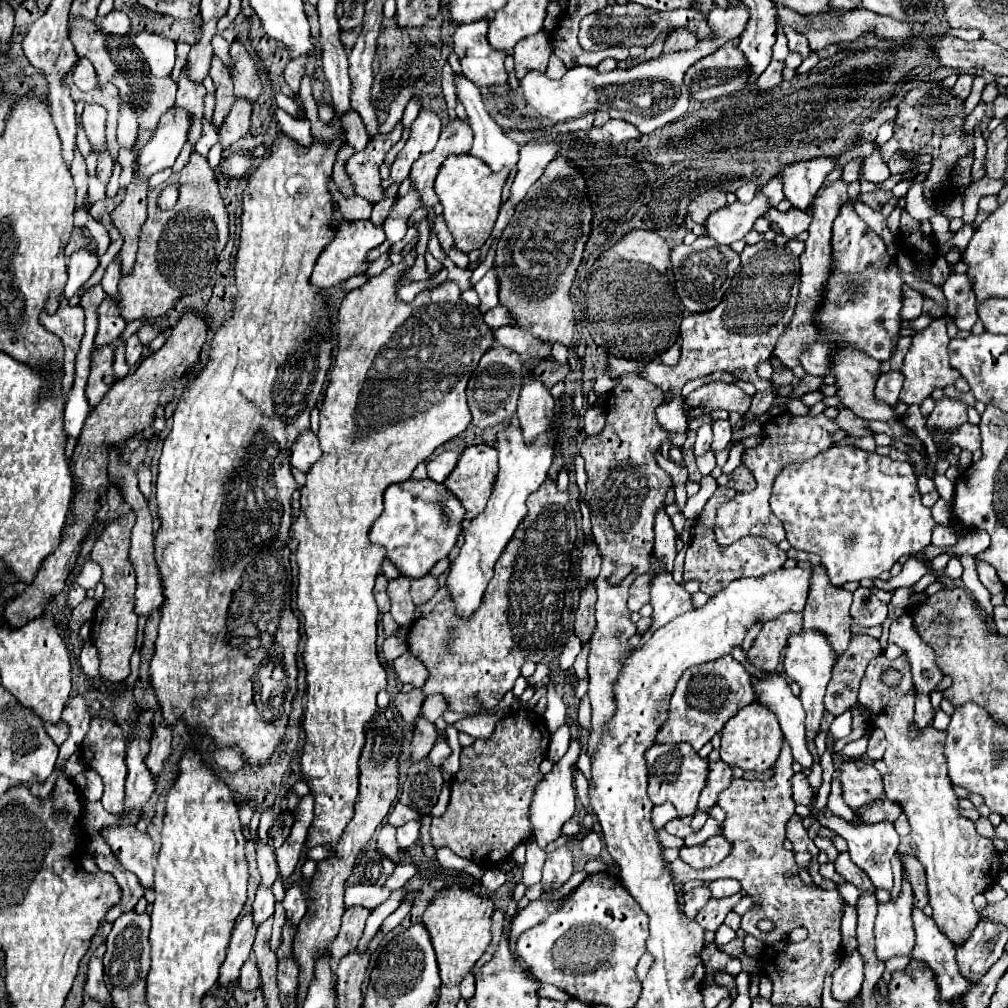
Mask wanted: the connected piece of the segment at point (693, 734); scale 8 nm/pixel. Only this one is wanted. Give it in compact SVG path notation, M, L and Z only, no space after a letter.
M720 657L718 661L708 661L702 665L694 665L682 673L668 709L668 719L654 743L690 743L694 751L700 751L716 733L720 733L722 725L734 717L742 707L756 701L756 693L750 687L750 673L732 657Z

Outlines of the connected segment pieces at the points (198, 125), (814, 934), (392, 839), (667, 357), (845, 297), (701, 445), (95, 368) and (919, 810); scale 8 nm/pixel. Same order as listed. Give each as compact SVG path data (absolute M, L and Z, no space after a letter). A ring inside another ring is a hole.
M184 71L180 75L180 81L178 81L178 93L176 93L176 103L186 109L190 113L190 119L192 119L192 125L190 125L190 131L188 131L188 143L194 147L196 141L200 139L202 135L202 117L204 117L204 87L202 85L196 85L192 81L188 81L184 77Z
M784 739L782 751L776 765L772 765L774 775L766 781L756 779L732 779L730 787L718 795L718 805L726 811L726 821L722 825L724 837L732 843L730 855L716 867L692 869L682 859L668 863L670 875L674 877L676 891L682 891L688 881L710 883L714 879L732 877L738 879L742 889L754 897L754 905L746 915L742 915L742 929L758 937L766 945L770 959L762 963L764 973L774 983L772 1003L782 1005L812 1005L820 1007L824 975L832 973L840 965L840 919L842 919L842 897L838 891L810 889L806 887L794 863L794 853L784 849L784 827L794 815L794 799L790 791L792 771L790 743ZM770 919L774 923L772 931L760 931L758 921ZM794 927L806 927L808 939L802 943L790 943L788 933Z
M384 825L378 835L376 835L376 847L382 855L386 855L390 861L396 861L398 859L398 853L400 853L400 847L396 843L396 835L394 835L394 827L390 825Z
M678 341L672 345L672 347L668 347L658 359L660 359L660 363L678 363L678 357L680 357L680 345L678 345Z
M846 201L842 205L832 231L832 255L834 255L834 273L824 293L824 307L814 317L814 323L820 327L822 335L800 357L802 367L814 375L822 377L830 373L830 351L836 341L850 341L870 357L878 361L890 359L890 349L898 339L900 331L900 285L896 263L886 253L884 241L868 229L868 225L858 217L854 203Z
M704 423L704 425L698 429L694 453L696 453L696 455L704 455L704 453L710 449L710 443L712 443L712 427L710 427L708 423Z
M110 345L94 349L92 369L86 385L86 397L90 407L96 407L112 385L114 385L114 349Z
M902 653L898 659L880 655L868 663L868 669L860 683L858 703L868 709L870 723L876 729L882 729L886 735L888 747L882 759L888 765L888 775L884 775L886 797L902 805L912 827L910 837L918 847L916 857L926 871L930 905L934 909L932 919L936 921L940 931L958 947L970 937L972 929L980 921L972 905L972 897L996 883L1000 855L992 841L978 835L974 823L960 813L958 797L954 795L946 769L946 731L928 727L916 741L908 739L908 723L914 719L914 695L916 689L912 683L906 653ZM884 667L900 667L902 683L898 687L888 689L880 683L880 673Z

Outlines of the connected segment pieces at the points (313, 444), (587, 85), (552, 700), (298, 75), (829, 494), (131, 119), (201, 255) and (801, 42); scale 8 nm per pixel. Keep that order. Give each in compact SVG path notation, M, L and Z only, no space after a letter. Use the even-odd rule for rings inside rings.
M312 429L300 433L290 451L292 451L290 465L294 465L300 471L308 471L310 465L314 465L322 455L320 445L318 445L318 437Z
M736 1L734 5L728 5L728 7L714 7L708 13L708 23L714 29L716 37L698 41L698 45L690 51L660 55L654 61L642 63L628 71L596 73L592 67L572 67L558 81L548 79L544 73L530 71L526 73L526 77L522 77L520 89L524 99L544 118L562 122L580 117L588 111L600 109L600 111L608 111L608 115L612 115L614 119L624 119L636 125L642 133L652 133L664 127L666 123L676 121L676 117L680 117L688 109L690 95L688 95L688 89L682 87L686 69L698 59L714 53L724 43L740 37L748 17L750 17L750 11L746 9L746 5L742 5L742 1ZM656 85L664 85L664 87L656 87Z
M550 678L547 684L547 709L543 717L551 734L554 734L567 718L567 708L557 696L554 687L553 679Z
M304 57L302 59L290 59L284 67L284 79L288 83L288 87L298 93L300 87L300 79L304 77Z
M832 445L806 463L784 467L774 481L770 507L784 523L790 545L794 549L818 555L828 571L830 581L838 587L848 581L860 581L864 577L876 579L882 571L892 569L892 565L902 555L918 555L926 545L930 545L930 537L936 527L930 509L920 501L912 463L900 463L888 455L852 449L848 445ZM850 535L856 537L854 543L848 543Z
M122 105L120 115L118 115L118 143L124 149L132 149L136 141L136 131L138 131L138 115L132 109L132 105Z
M194 151L190 155L190 161L186 163L186 167L182 169L182 173L174 173L168 181L158 185L148 195L148 219L146 219L146 223L142 225L142 231L140 231L140 245L138 245L136 265L134 265L132 275L122 277L120 285L118 285L118 289L120 289L118 309L122 313L122 319L126 323L130 323L130 321L136 321L136 319L142 319L142 317L150 317L150 319L160 317L180 297L200 291L212 279L212 275L216 271L218 255L224 249L226 241L228 241L228 213L226 213L226 207L224 207L220 191L218 191L216 175L208 167L208 159ZM170 183L178 185L178 191L180 191L178 203L172 209L160 209L158 207L158 197Z
M786 29L784 33L786 33L786 37L788 37L788 49L800 53L800 55L806 59L806 57L810 55L810 47L808 47L806 37L802 37L802 33L796 33L794 29Z

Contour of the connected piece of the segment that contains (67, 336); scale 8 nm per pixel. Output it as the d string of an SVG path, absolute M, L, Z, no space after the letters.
M62 297L60 307L54 315L42 313L42 325L60 337L64 345L64 377L62 377L62 395L68 397L74 383L74 361L84 335L84 309L70 307L70 303Z

